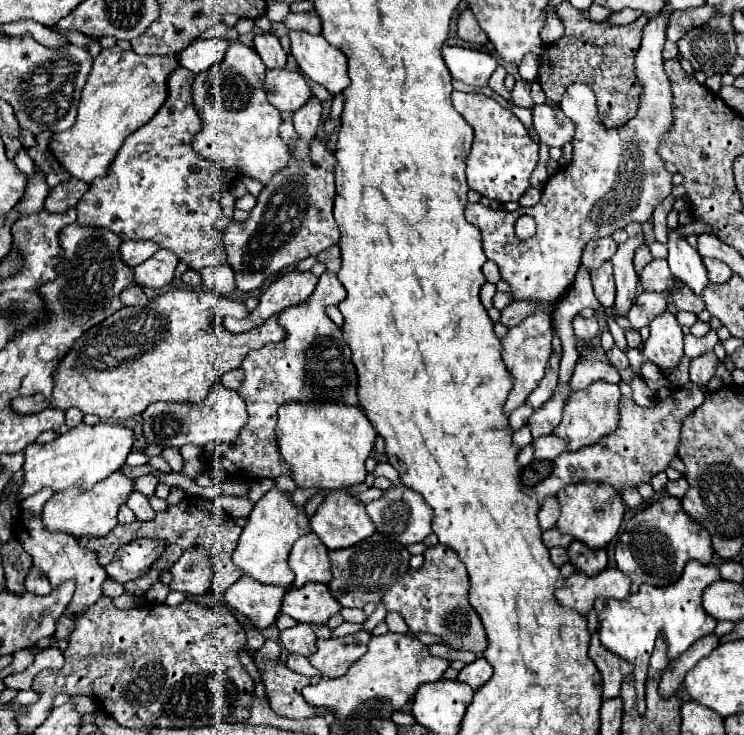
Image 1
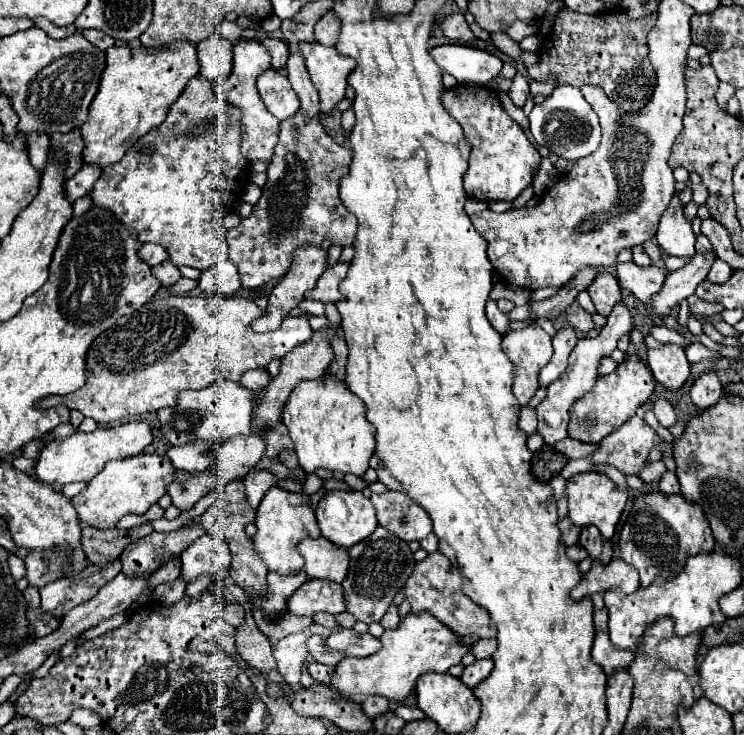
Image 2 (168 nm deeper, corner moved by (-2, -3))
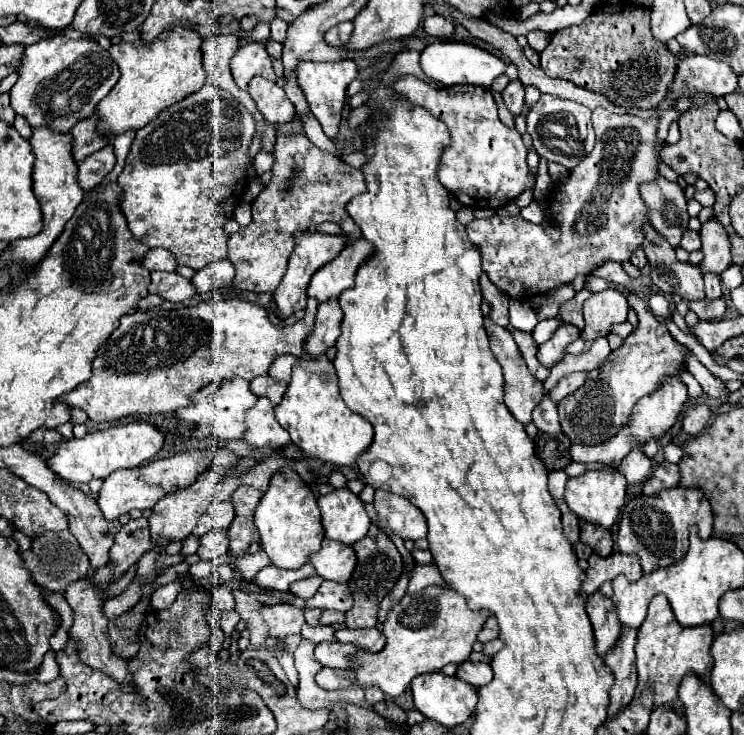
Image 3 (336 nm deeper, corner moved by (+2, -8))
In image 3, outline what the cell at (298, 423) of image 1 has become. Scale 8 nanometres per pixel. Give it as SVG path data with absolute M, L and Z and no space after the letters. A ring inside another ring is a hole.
M326 356L316 360L300 360L292 366L292 378L282 402L274 408L276 420L288 430L292 442L306 454L338 466L352 466L360 452L364 452L374 438L372 424L352 412L338 390L338 378L332 362Z

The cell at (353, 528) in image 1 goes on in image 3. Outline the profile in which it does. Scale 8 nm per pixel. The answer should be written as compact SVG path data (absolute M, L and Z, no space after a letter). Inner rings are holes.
M348 488L334 490L318 498L322 510L322 526L326 538L338 540L342 544L354 544L370 528L370 518L364 510L362 500Z

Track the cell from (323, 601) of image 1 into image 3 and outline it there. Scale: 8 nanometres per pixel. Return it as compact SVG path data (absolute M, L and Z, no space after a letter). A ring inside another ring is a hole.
M324 580L322 586L318 588L318 592L310 600L306 600L306 606L320 608L320 610L348 612L352 608L352 592L350 592L348 584Z

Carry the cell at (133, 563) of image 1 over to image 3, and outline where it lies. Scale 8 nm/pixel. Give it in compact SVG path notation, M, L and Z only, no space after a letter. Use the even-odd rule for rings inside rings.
M212 502L212 506L200 516L198 526L194 528L192 534L202 536L202 534L206 534L208 530L212 530L216 526L226 528L232 520L232 514L234 514L234 506L230 502Z

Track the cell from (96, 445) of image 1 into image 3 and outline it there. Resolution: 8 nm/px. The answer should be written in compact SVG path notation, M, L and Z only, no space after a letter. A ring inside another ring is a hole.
M132 422L86 434L84 438L62 440L58 452L48 460L54 474L66 482L90 482L92 478L106 478L120 468L136 468L154 458L164 446L164 434L148 422Z

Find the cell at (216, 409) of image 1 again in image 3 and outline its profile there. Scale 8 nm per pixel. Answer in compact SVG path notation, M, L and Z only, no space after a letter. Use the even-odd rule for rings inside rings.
M230 378L222 382L212 382L194 396L194 404L180 408L178 428L184 438L206 438L213 436L222 440L242 439L246 432L246 412L256 404L256 396L242 378Z

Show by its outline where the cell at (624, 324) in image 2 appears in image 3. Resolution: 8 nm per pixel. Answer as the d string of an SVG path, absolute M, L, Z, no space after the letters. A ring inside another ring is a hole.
M546 396L536 410L532 412L532 422L538 426L540 432L546 434L560 434L560 422L558 422L558 412L556 412L556 404Z

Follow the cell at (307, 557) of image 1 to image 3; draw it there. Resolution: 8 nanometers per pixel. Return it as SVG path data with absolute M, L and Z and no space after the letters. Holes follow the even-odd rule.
M324 538L320 552L312 554L310 562L324 580L348 582L356 568L356 552L352 546Z

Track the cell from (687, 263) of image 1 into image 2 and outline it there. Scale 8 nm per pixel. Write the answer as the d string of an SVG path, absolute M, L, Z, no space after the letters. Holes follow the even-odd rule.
M678 195L672 197L668 209L660 219L656 241L662 247L662 251L668 255L682 257L686 261L692 261L696 255L696 249L694 249L696 237L692 233L690 221L686 221L682 215L682 203Z

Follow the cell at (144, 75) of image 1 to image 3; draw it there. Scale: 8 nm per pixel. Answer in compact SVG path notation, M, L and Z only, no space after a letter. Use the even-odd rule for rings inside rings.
M188 28L164 30L156 40L144 42L118 42L108 48L116 64L120 66L120 80L112 88L112 94L100 102L98 114L104 114L104 130L112 130L118 136L130 128L138 130L154 120L164 108L184 100L192 92L200 90L206 82L202 38Z

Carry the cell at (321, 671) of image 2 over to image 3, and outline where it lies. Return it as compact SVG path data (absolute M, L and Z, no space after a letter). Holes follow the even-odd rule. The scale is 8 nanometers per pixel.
M322 668L316 674L316 682L324 690L348 688L356 682L356 672L354 670L338 670L338 668Z

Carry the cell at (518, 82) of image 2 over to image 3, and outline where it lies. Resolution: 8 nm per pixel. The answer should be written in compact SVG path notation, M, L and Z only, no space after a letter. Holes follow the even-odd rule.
M514 80L514 82L510 82L510 84L504 88L502 98L504 98L506 108L508 108L514 116L518 116L524 106L525 89L522 88L522 84L520 84L518 80Z

